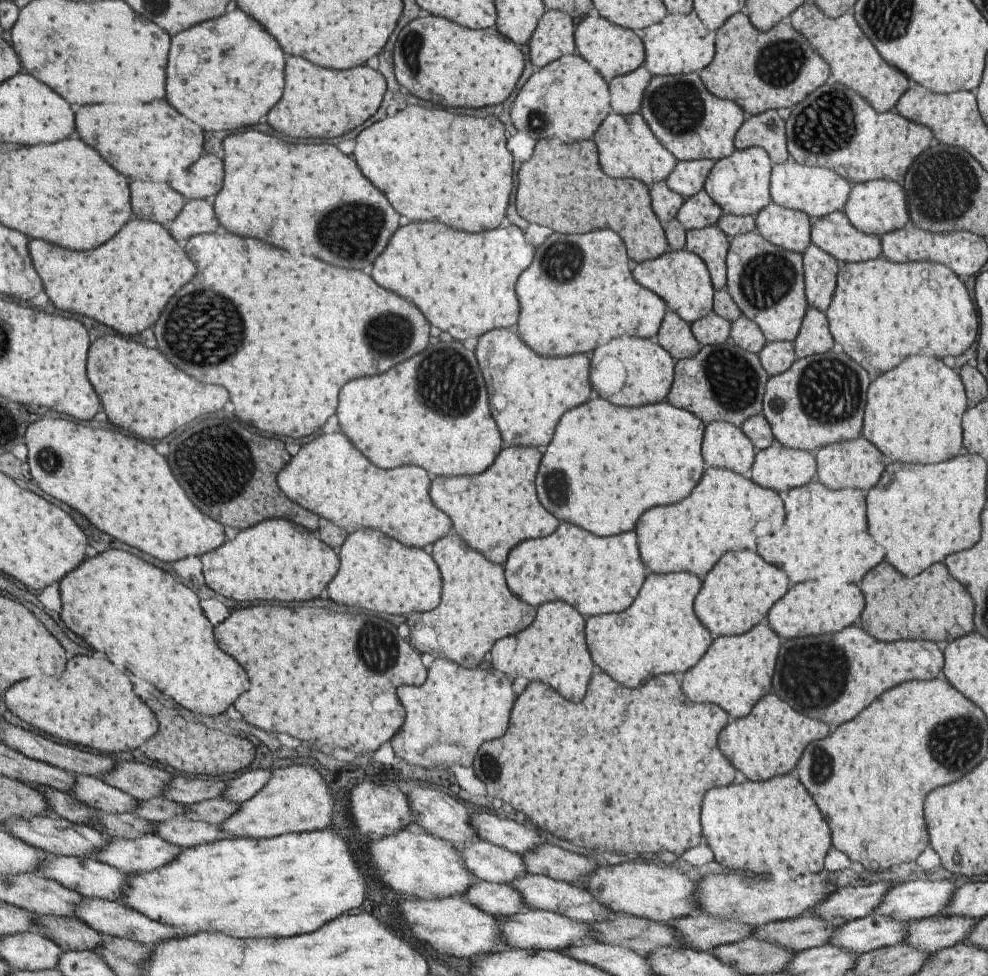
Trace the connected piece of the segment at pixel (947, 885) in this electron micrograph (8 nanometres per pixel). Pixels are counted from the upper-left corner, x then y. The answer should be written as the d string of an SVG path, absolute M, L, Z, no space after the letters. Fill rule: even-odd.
M923 874L918 878L902 879L888 888L884 900L874 910L874 914L901 923L942 915L954 892L956 884L945 879L933 882Z

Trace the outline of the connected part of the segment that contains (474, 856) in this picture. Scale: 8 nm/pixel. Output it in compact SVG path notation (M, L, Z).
M474 836L466 844L455 844L464 864L476 879L491 883L508 883L526 873L523 857Z

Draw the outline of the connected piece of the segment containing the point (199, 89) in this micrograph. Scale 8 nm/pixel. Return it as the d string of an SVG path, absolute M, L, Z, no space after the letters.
M236 6L220 18L196 24L180 36L172 36L172 60L168 60L168 102L204 130L236 130L258 122L276 106L284 92L286 56L280 44L259 21Z

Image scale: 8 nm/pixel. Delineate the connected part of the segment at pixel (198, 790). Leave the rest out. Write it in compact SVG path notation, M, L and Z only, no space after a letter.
M174 776L166 784L162 797L167 798L186 807L208 799L220 799L226 783L220 778L186 778L186 776Z

